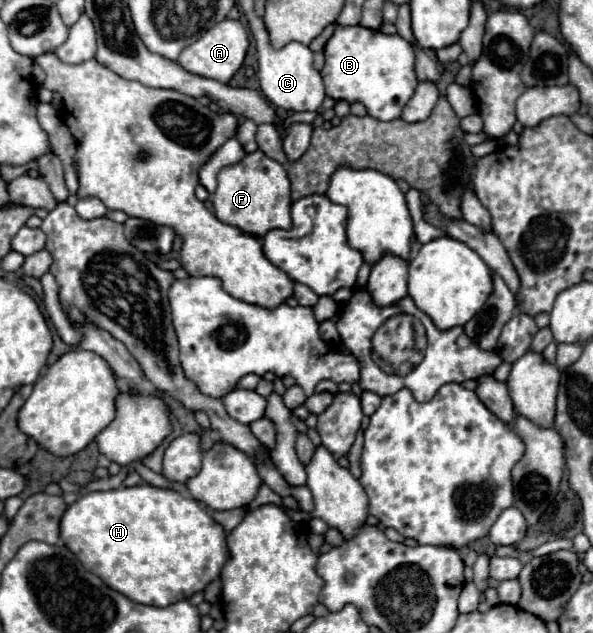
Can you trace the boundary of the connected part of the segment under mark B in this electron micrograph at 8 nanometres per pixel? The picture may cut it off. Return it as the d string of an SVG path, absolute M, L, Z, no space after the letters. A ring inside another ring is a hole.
M336 26L332 38L324 48L326 66L322 68L322 80L326 86L326 96L334 100L346 100L348 104L362 104L368 116L376 120L396 120L402 108L412 98L416 90L414 56L412 44L402 36L388 36L378 30L364 26Z

